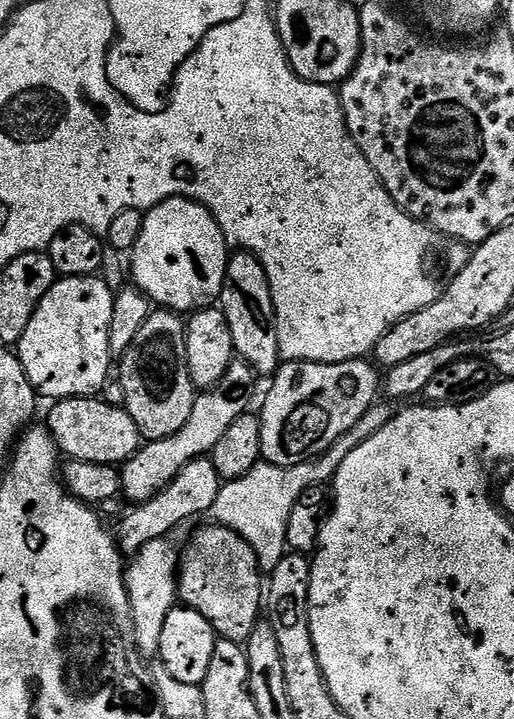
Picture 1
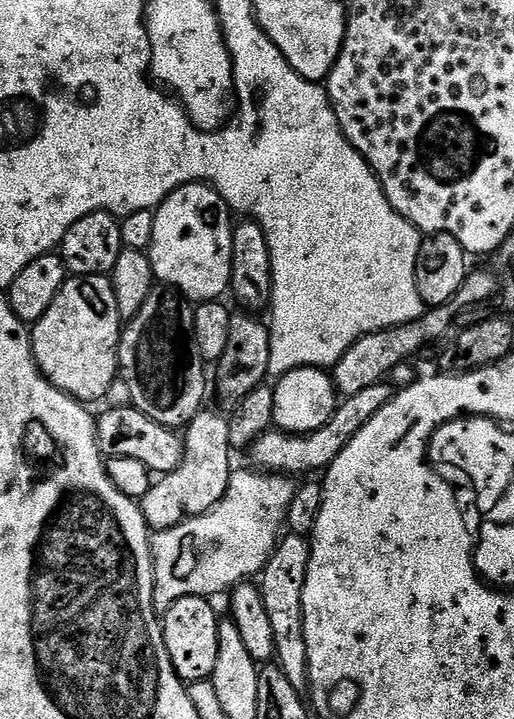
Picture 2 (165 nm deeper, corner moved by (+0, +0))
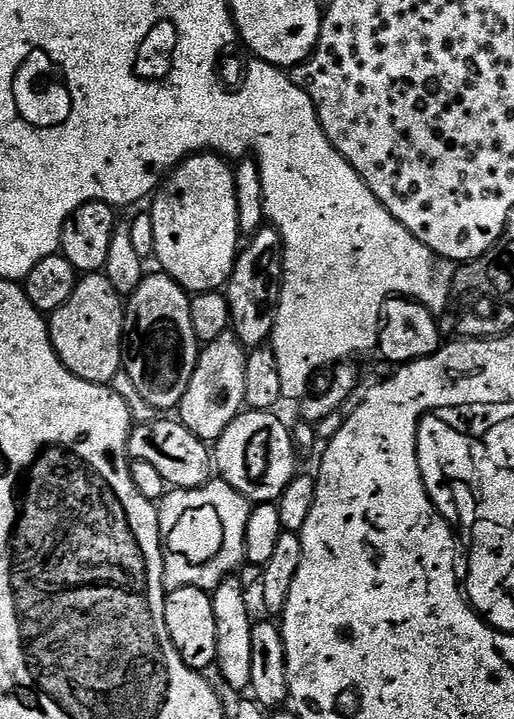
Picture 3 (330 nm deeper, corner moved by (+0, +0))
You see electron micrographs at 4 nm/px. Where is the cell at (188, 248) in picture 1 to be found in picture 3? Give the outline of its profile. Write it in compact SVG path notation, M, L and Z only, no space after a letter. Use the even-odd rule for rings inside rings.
M210 151L189 156L160 185L150 204L154 222L154 260L161 264L163 275L177 280L189 294L223 289L232 277L236 258L242 248L242 233L238 222L236 173L225 157Z

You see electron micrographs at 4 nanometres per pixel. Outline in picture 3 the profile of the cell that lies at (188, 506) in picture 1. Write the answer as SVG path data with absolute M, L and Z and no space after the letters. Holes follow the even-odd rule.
M231 331L203 345L194 378L190 378L190 386L186 386L186 394L178 409L180 423L186 425L199 440L219 440L226 426L230 426L230 422L234 422L234 418L245 407L247 361L248 352Z

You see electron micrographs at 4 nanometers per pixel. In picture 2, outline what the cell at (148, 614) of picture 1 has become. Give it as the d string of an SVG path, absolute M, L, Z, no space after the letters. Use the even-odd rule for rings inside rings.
M233 471L226 494L214 506L210 506L210 510L183 520L173 528L156 532L151 537L152 573L156 583L152 599L157 609L166 610L174 602L178 602L178 598L187 596L216 598L219 592L227 593L237 584L264 571L264 563L270 558L273 548L278 543L297 485L284 474L247 471Z

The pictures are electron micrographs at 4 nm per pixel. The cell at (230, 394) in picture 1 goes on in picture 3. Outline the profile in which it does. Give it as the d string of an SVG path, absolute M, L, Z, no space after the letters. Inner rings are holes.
M265 226L243 245L237 255L232 277L226 285L226 295L232 322L231 331L245 349L267 345L278 318L280 287L284 281L284 243L277 228Z

